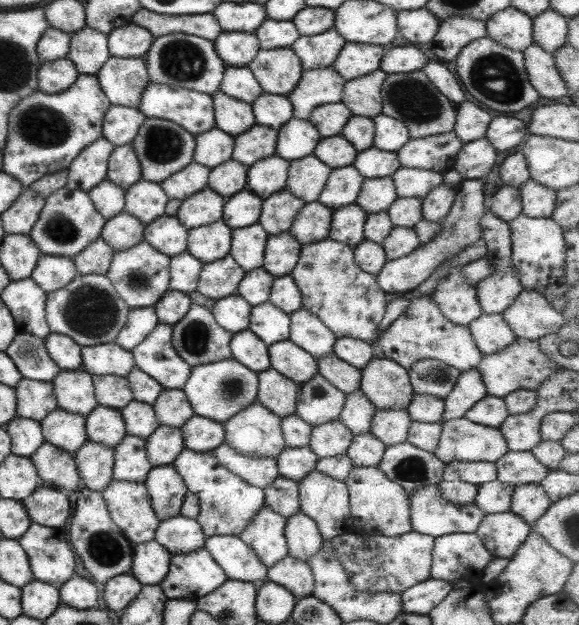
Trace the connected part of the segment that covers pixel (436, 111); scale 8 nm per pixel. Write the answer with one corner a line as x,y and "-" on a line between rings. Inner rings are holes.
421,70
387,75
380,88
380,98
380,112
402,122
410,139
453,131
456,120
455,105
432,85

